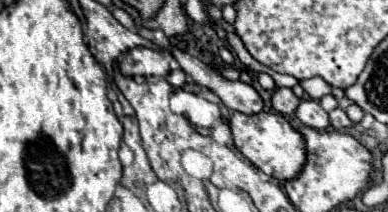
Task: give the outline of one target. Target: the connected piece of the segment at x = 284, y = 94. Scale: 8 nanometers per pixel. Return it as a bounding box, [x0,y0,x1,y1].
[271,88,301,116]

